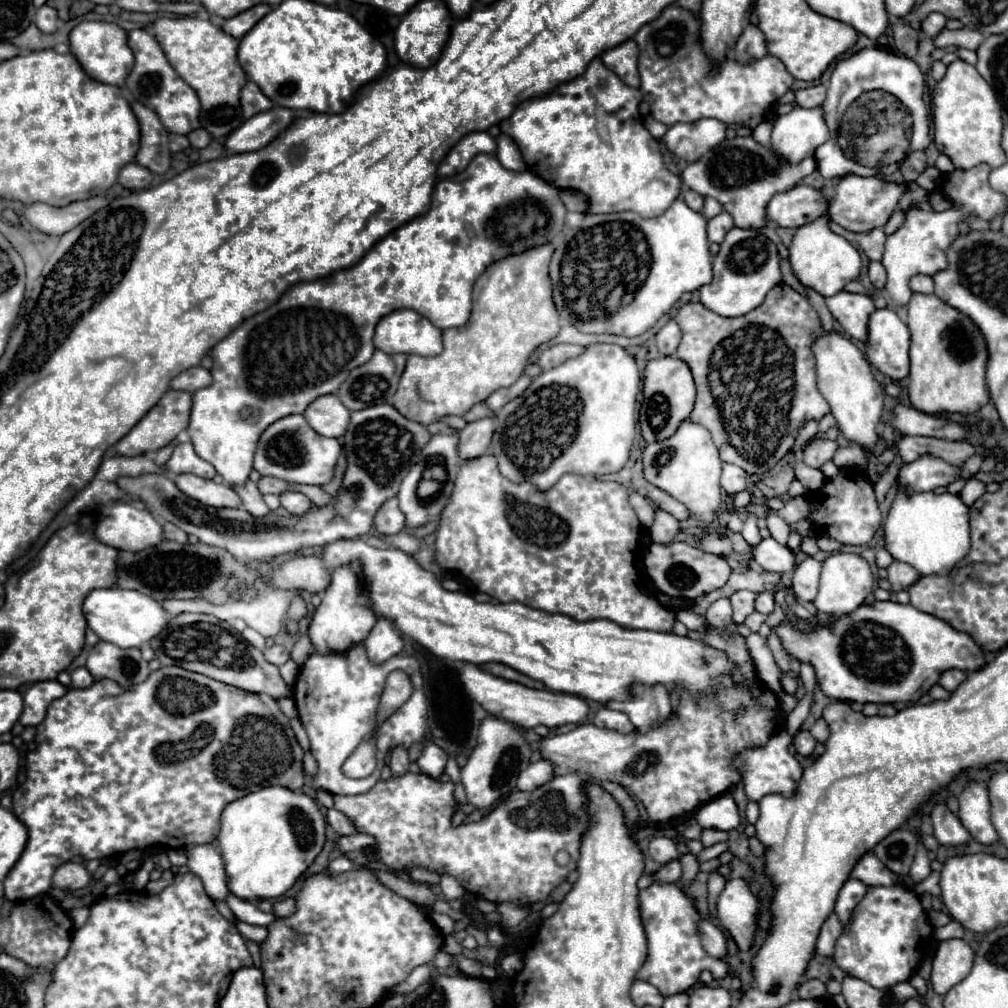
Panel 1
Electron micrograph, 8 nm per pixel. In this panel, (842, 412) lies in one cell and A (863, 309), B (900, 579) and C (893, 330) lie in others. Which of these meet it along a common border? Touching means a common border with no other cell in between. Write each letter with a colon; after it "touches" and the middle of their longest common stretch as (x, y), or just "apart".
A: touches (848, 337)
B: apart
C: touches (866, 358)

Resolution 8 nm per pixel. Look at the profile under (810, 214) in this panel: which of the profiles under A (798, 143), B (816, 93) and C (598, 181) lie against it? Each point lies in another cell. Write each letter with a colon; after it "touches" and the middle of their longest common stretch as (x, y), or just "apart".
A: apart
B: apart
C: apart

